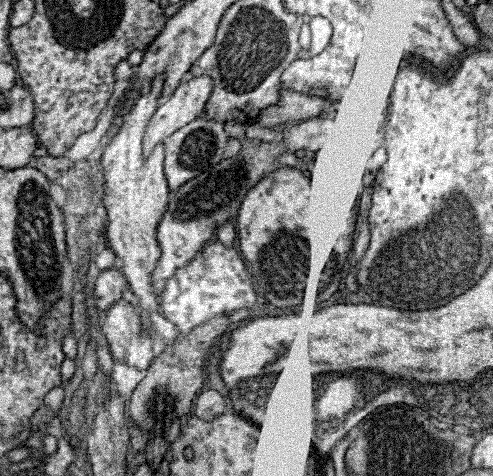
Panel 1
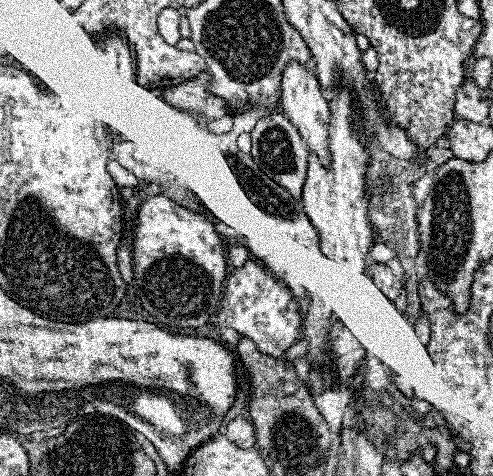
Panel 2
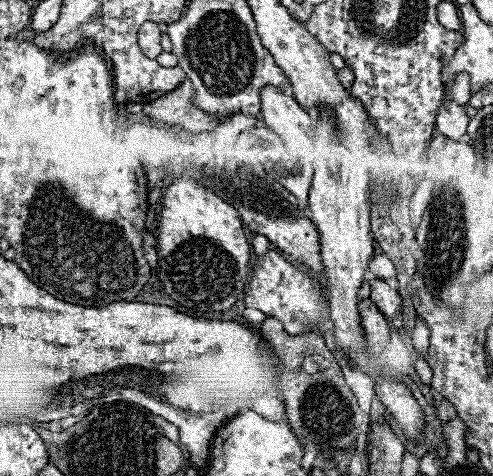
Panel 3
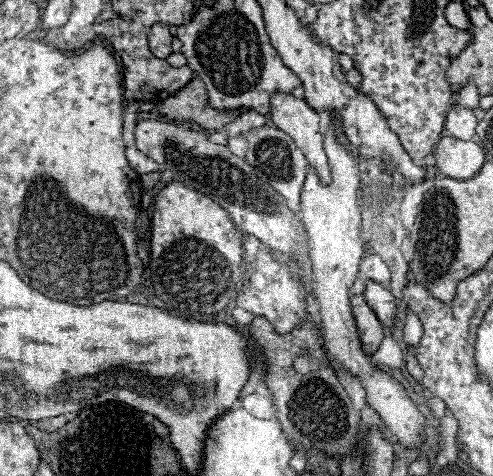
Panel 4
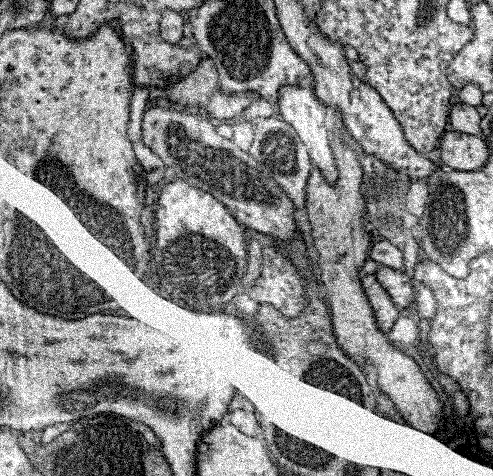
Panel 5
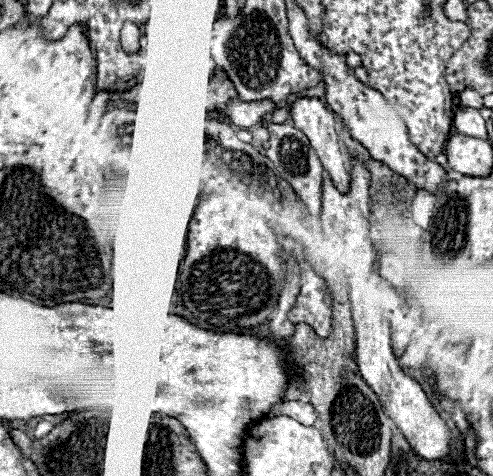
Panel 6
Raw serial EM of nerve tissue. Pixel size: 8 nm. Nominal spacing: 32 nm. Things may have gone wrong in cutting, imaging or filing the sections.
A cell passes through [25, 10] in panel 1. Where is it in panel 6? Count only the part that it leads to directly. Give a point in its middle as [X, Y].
[455, 9]

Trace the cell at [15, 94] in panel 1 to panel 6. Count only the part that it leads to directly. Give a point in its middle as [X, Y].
[467, 120]

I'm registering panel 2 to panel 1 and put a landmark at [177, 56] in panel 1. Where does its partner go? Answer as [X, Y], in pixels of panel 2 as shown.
[323, 37]

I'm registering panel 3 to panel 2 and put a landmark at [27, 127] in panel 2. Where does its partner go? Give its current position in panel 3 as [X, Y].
[33, 113]

